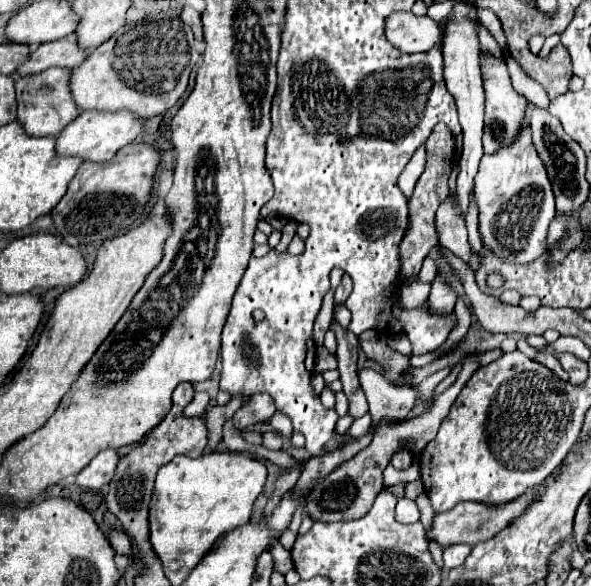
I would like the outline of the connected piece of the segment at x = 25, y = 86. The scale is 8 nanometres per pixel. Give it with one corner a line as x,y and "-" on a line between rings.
48,68
40,74
16,80
16,102
18,102
16,122
24,128
28,136
56,136
70,120
74,120
74,116
78,116
74,100
70,100
68,76
70,70

